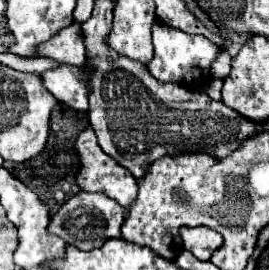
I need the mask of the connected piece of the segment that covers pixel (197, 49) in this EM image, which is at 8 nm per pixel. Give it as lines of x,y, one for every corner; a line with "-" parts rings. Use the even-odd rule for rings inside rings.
160,20
152,26
152,40
154,40
154,58
148,64
150,74
158,82
176,82
176,84
190,84
190,86
206,86
210,80
210,64
220,52
214,42
204,36
184,34
182,30
174,30

